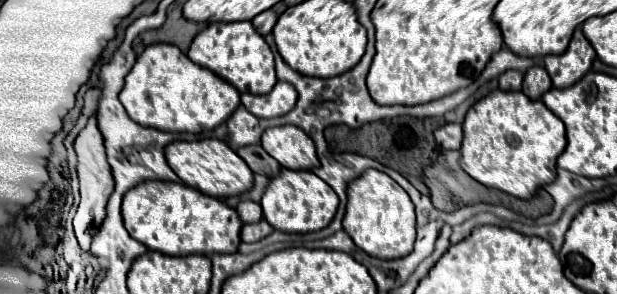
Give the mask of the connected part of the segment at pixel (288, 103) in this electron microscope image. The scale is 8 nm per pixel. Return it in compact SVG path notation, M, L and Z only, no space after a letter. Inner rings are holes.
M278 81L274 85L274 89L270 93L266 93L266 95L252 95L252 93L240 95L242 105L252 115L264 117L264 119L286 115L296 105L296 99L298 99L296 89L286 81Z

